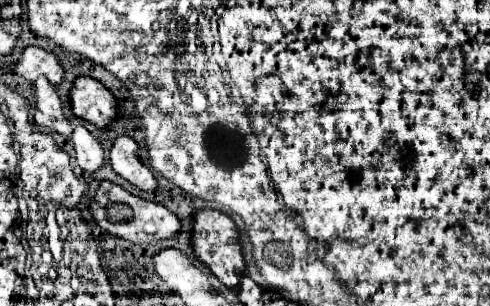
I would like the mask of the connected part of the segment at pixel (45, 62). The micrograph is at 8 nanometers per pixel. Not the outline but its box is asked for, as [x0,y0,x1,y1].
[16,47,64,85]

